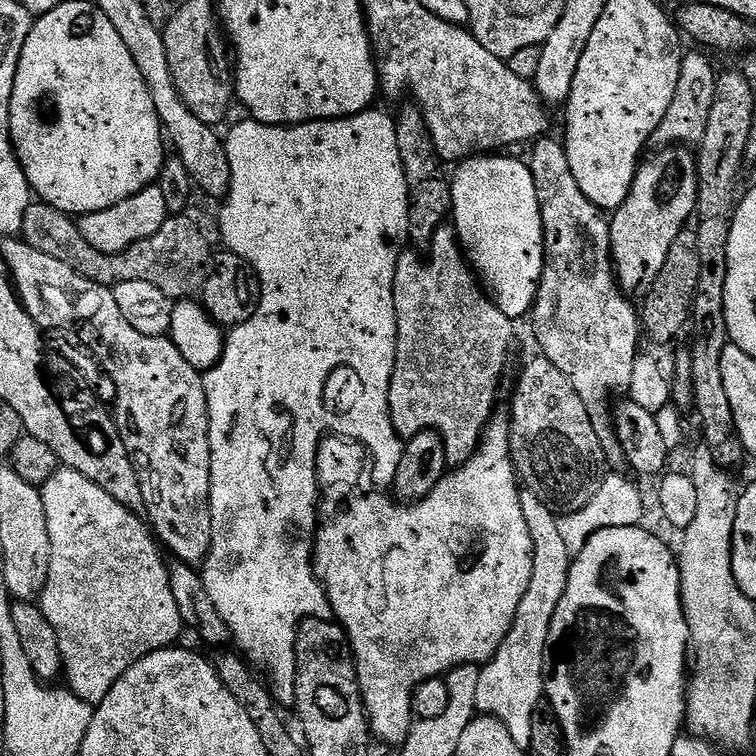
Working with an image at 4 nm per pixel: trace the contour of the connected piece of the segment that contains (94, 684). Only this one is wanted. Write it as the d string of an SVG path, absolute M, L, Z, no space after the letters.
M73 468L57 470L42 486L40 497L46 510L52 553L50 574L44 593L38 598L38 607L46 614L50 626L54 626L54 634L58 634L64 663L62 676L68 679L67 687L88 704L98 706L130 666L160 648L175 645L184 620L178 614L174 590L170 590L165 553L151 527L137 513L110 498L102 486Z

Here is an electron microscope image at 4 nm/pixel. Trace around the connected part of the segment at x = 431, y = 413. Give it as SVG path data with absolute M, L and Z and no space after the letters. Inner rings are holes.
M445 222L434 234L431 244L427 245L428 257L423 260L416 252L401 251L398 266L394 270L394 310L396 311L396 357L394 358L394 374L390 378L390 406L388 413L392 419L394 430L401 438L411 438L420 432L436 432L446 446L446 458L449 465L459 466L476 453L480 446L480 438L485 428L492 423L497 411L496 399L500 396L500 383L504 380L504 371L508 368L508 351L512 348L512 328L514 321L506 318L498 306L488 299L487 292L480 287L456 235L455 227Z

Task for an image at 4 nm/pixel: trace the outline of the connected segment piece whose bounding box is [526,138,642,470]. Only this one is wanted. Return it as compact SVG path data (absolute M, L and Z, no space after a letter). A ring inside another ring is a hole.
M548 139L535 141L526 160L538 190L544 227L544 269L530 321L540 343L539 351L578 390L578 398L582 398L582 406L590 414L594 434L598 434L605 461L620 470L626 461L616 437L612 392L628 391L634 362L641 351L642 320L637 305L635 308L620 290L605 213L574 182L563 143Z

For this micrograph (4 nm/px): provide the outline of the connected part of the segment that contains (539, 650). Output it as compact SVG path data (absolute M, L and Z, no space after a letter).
M527 490L521 491L520 501L522 514L526 514L526 526L530 526L532 531L534 574L518 606L518 614L514 618L510 634L506 634L494 658L480 668L476 711L498 718L498 722L502 722L502 726L506 726L506 730L510 732L510 738L514 738L520 748L528 750L532 746L532 720L546 696L544 677L550 622L566 590L570 557L566 542L562 542L557 513Z

